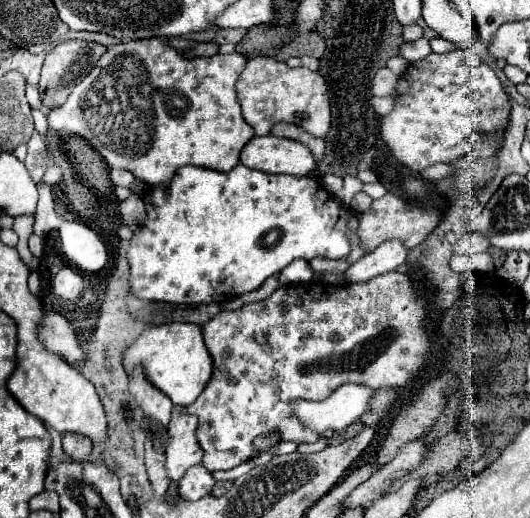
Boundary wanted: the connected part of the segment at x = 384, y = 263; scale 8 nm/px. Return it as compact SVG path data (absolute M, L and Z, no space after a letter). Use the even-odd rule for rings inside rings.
M384 241L378 249L364 255L344 271L346 283L366 283L374 277L396 271L406 263L406 249L402 247L404 245L400 241Z

